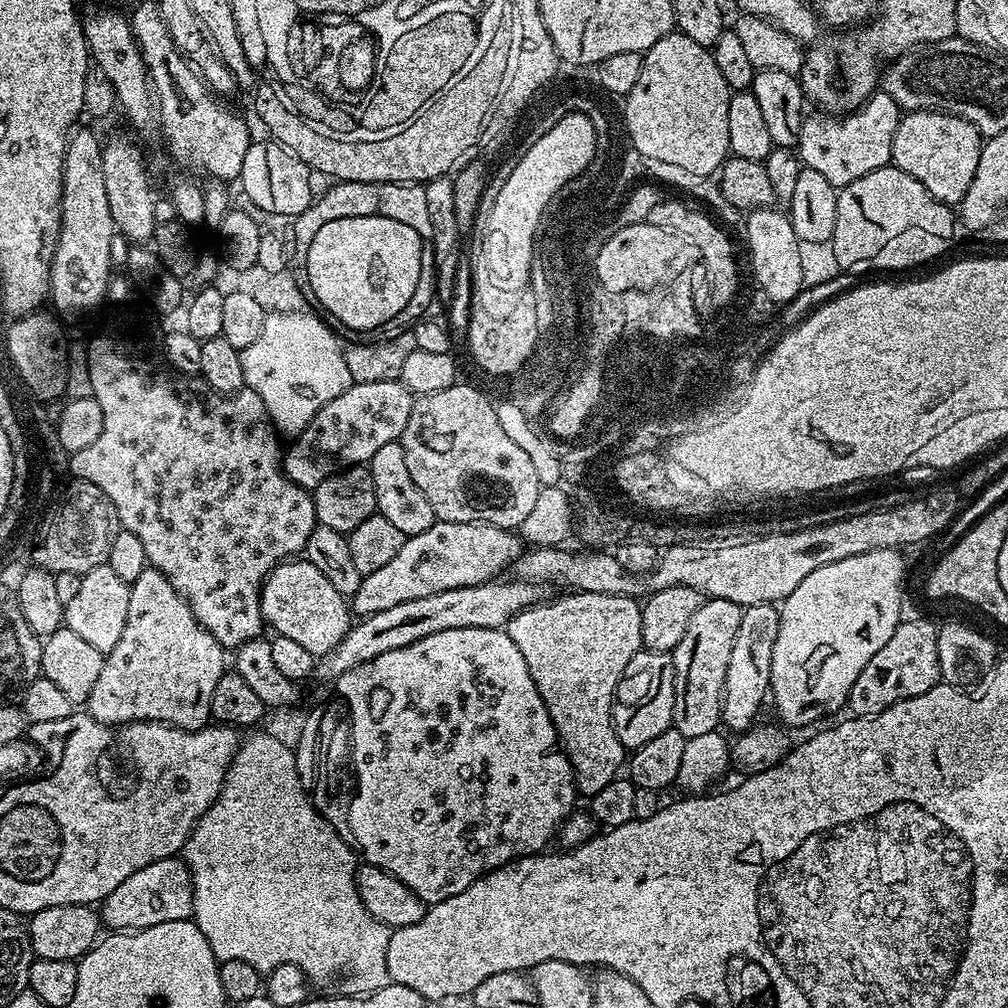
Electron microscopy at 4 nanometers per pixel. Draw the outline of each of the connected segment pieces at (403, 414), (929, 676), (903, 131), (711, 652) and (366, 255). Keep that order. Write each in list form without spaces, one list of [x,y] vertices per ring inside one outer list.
[[[399,380],[353,383],[338,398],[326,402],[306,426],[306,430],[287,445],[282,456],[284,473],[298,486],[314,490],[327,476],[345,468],[367,465],[386,442],[399,440],[410,422],[413,393]]]
[[[904,618],[894,630],[890,642],[886,642],[886,646],[882,646],[882,650],[866,662],[862,674],[858,674],[858,682],[854,682],[850,690],[846,708],[852,716],[876,716],[894,706],[894,702],[926,694],[926,690],[941,683],[941,680],[937,625],[932,625],[928,620]]]
[[[908,112],[901,115],[900,125],[892,143],[892,164],[910,174],[936,200],[956,206],[978,170],[982,147],[980,131],[973,124],[952,112]]]
[[[705,599],[700,608],[694,610],[694,618],[690,618],[682,642],[670,653],[676,671],[672,727],[677,728],[685,740],[715,732],[721,723],[720,703],[724,700],[726,668],[730,666],[730,650],[734,650],[741,611],[741,605],[729,600]]]
[[[385,216],[338,218],[334,222],[326,222],[326,226],[322,226],[322,230],[318,230],[318,234],[314,234],[314,242],[310,242],[310,254],[306,258],[308,287],[314,290],[315,303],[321,304],[338,323],[345,324],[346,327],[353,328],[356,332],[368,332],[371,328],[382,327],[383,324],[391,325],[392,319],[398,314],[402,314],[402,310],[406,310],[406,302],[410,302],[410,298],[414,298],[414,286],[418,286],[418,274],[422,270],[422,252],[426,247],[425,241],[420,240],[423,240],[422,233],[418,230],[413,230],[411,226],[406,226],[402,222],[394,222],[394,218]]]

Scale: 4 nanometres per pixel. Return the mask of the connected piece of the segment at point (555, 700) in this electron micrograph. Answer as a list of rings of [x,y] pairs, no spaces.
[[[569,591],[568,596],[535,604],[522,610],[506,626],[514,646],[518,646],[526,666],[530,666],[530,678],[546,702],[546,710],[554,722],[556,739],[572,764],[576,776],[576,790],[581,797],[590,798],[603,790],[621,775],[626,764],[626,749],[614,730],[612,703],[616,701],[616,687],[624,677],[626,666],[634,654],[642,650],[641,605],[631,596],[614,594],[590,594]]]

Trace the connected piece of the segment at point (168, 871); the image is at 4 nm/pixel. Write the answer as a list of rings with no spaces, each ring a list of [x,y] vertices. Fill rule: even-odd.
[[[171,856],[162,858],[162,862],[150,862],[142,870],[134,870],[126,882],[121,882],[105,900],[98,905],[98,915],[105,929],[117,932],[134,932],[162,922],[187,920],[192,915],[194,890],[192,889],[192,871],[183,859]]]

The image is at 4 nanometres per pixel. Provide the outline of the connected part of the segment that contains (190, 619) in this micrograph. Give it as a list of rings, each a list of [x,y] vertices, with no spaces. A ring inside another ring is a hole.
[[[147,567],[128,589],[130,610],[114,650],[104,657],[98,682],[90,690],[87,715],[119,726],[137,722],[198,729],[212,720],[210,698],[226,671],[226,649],[194,618],[190,606],[157,568]]]

